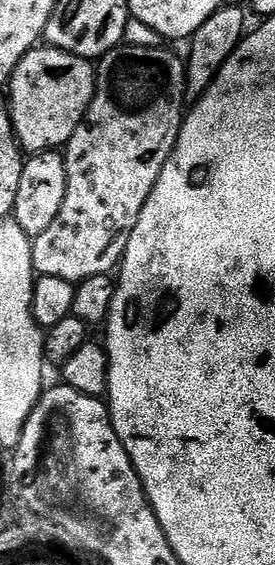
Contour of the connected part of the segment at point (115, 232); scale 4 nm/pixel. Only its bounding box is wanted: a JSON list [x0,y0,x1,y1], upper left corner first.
[32,44,187,284]

